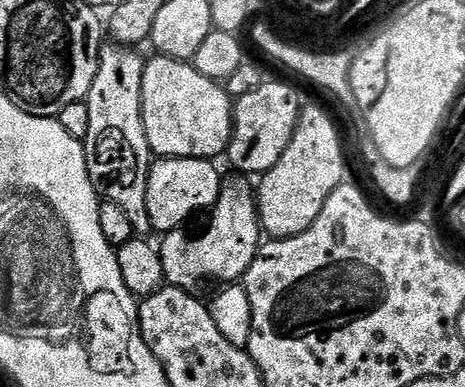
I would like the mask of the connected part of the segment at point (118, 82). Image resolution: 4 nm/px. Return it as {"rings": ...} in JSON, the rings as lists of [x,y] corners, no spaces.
{"rings":[[[108,42],[100,50],[100,69],[94,78],[94,86],[90,86],[90,94],[86,101],[90,110],[90,130],[83,140],[84,157],[88,163],[88,177],[97,193],[107,203],[122,206],[126,210],[126,218],[130,218],[133,237],[148,238],[154,229],[150,222],[150,214],[146,210],[146,190],[148,189],[148,171],[154,163],[154,153],[148,144],[146,130],[142,122],[142,74],[146,63],[135,47]]]}

